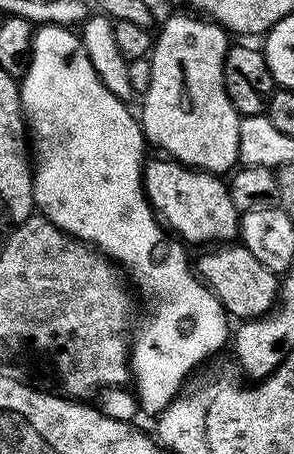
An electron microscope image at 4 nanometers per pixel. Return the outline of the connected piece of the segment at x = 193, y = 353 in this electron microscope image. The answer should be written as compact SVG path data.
M42 25L35 30L32 57L28 73L20 80L20 90L28 139L32 144L35 208L61 231L75 235L101 251L107 259L113 259L133 284L154 295L154 309L132 333L130 373L139 408L151 417L157 416L183 390L186 374L213 351L220 350L225 343L227 346L226 310L214 292L198 278L191 260L190 263L186 260L187 248L181 242L166 240L167 232L146 198L141 122L135 112L133 115L123 100L108 93L100 77L96 77L96 69L92 69L92 61L88 61L81 38L71 28Z

